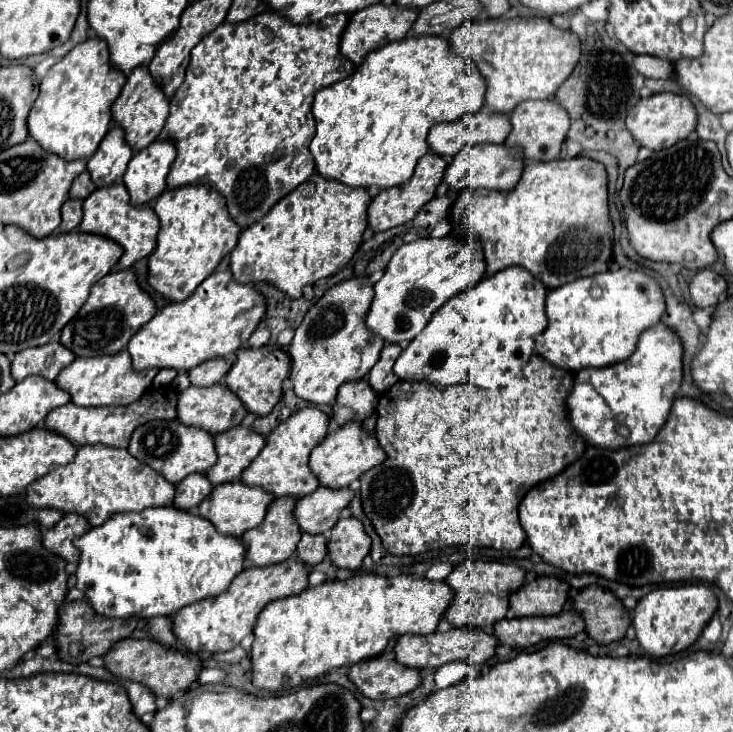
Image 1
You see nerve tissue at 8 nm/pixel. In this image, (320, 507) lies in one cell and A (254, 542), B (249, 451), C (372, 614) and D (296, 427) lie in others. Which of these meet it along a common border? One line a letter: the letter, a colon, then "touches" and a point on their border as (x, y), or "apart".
A: touches (295, 519)
B: apart
C: apart
D: touches (309, 493)

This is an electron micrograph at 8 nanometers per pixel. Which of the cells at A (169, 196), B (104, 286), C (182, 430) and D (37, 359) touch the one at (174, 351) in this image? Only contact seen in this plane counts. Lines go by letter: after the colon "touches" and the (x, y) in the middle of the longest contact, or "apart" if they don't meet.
A: touches (195, 289)
B: touches (139, 329)
C: apart
D: apart

